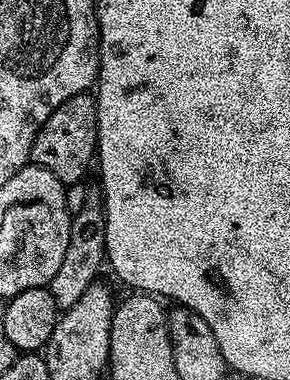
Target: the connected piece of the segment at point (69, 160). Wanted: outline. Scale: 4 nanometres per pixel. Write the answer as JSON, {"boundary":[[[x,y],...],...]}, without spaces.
{"boundary":[[[91,93],[79,94],[54,108],[42,124],[32,145],[31,161],[58,176],[65,184],[76,182],[96,158],[96,100]]]}

